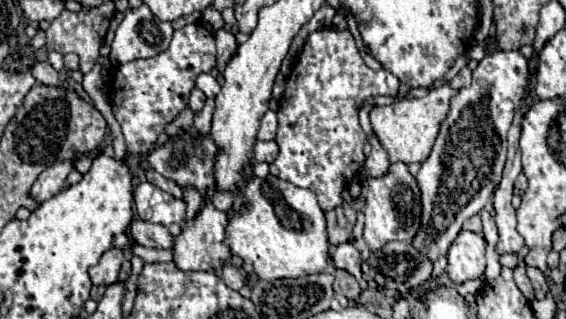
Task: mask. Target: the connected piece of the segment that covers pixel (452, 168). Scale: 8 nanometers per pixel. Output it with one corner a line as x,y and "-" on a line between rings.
517,50
485,56
473,70
473,84
451,98
451,110
441,124
439,136
429,158
421,164
417,182
421,186
423,220
421,230
413,238
413,246
427,258
437,260
449,250
461,226
479,214
493,200
493,192
501,182
505,166
505,142
513,114
525,94
525,78
529,76
527,58

